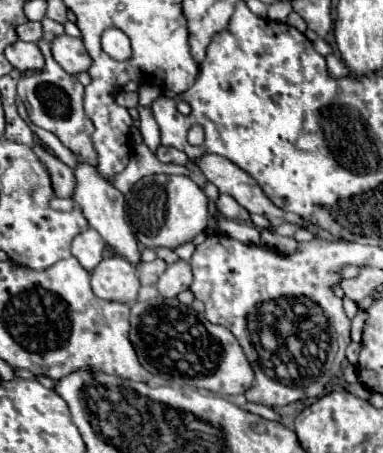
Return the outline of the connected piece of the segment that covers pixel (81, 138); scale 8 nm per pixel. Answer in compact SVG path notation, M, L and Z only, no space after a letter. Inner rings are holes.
M46 41L38 43L46 65L42 71L26 71L22 73L20 81L18 81L18 97L24 101L26 109L28 109L28 117L34 125L54 133L82 163L94 165L96 167L96 159L98 153L92 145L92 133L94 133L94 125L92 121L84 115L84 107L82 107L82 99L84 99L84 85L78 81L76 75L66 73L52 57L50 53L50 45Z

